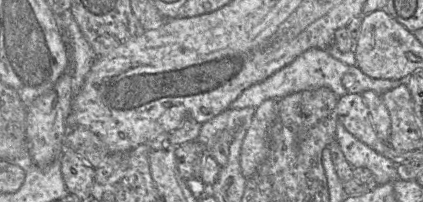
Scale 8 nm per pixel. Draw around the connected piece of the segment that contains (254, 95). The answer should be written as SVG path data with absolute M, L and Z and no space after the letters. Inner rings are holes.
M310 48L265 80L245 89L238 98L230 104L229 108L257 108L269 99L281 99L292 93L321 87L329 88L340 97L346 94L362 94L369 90L382 95L402 84L407 84L407 78L399 80L375 79L364 74L357 65L347 65L335 59L327 50Z

